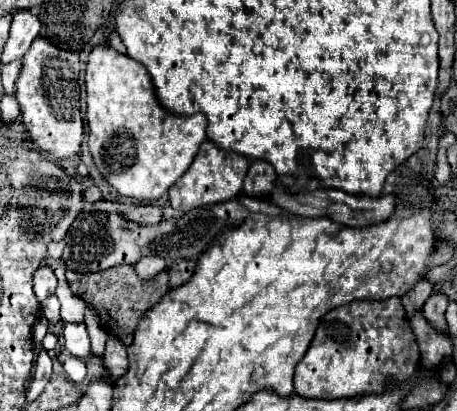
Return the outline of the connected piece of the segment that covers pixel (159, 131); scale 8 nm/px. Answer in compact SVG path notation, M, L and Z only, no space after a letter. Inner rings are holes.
M97 45L91 51L85 71L85 87L87 87L89 151L103 179L123 197L145 203L161 199L161 195L167 193L167 189L189 169L199 151L199 145L207 139L205 115L197 113L193 117L177 117L167 113L159 105L149 73L143 69L143 65L137 65L131 57L117 53L113 47Z

